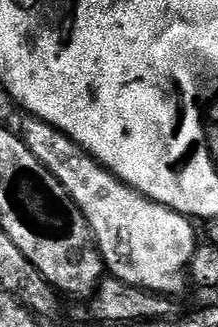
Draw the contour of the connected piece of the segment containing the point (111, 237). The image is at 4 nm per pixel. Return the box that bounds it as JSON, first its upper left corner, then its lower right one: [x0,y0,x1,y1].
[20,117,196,297]

